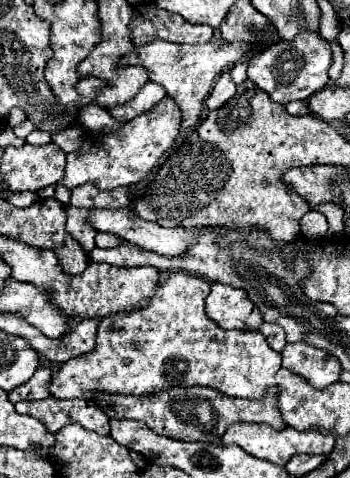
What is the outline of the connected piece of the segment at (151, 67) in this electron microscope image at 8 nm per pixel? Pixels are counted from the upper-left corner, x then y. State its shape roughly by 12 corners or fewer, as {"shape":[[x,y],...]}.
{"shape":[[277,38],[257,44],[151,42],[121,64],[149,70],[181,108],[185,134],[199,124],[217,78]]}

